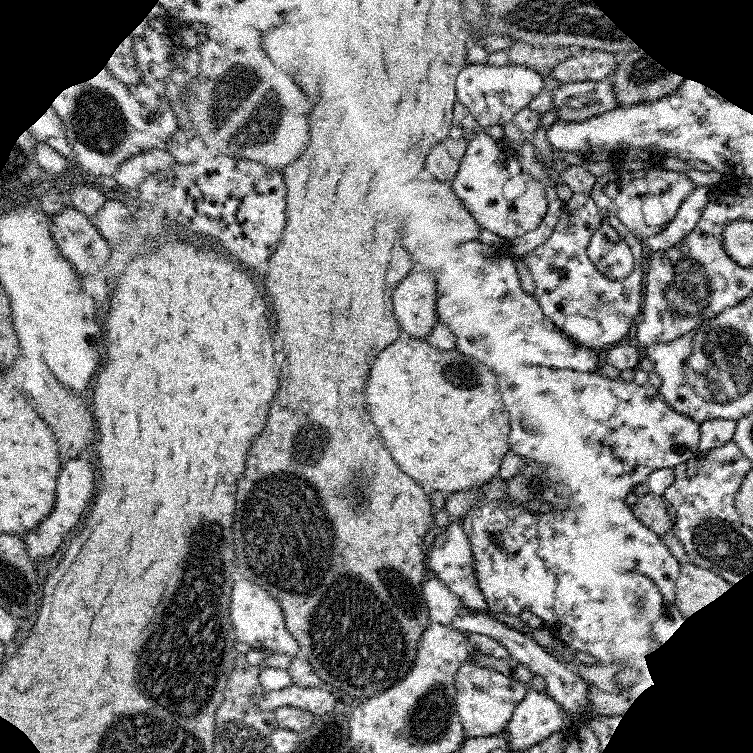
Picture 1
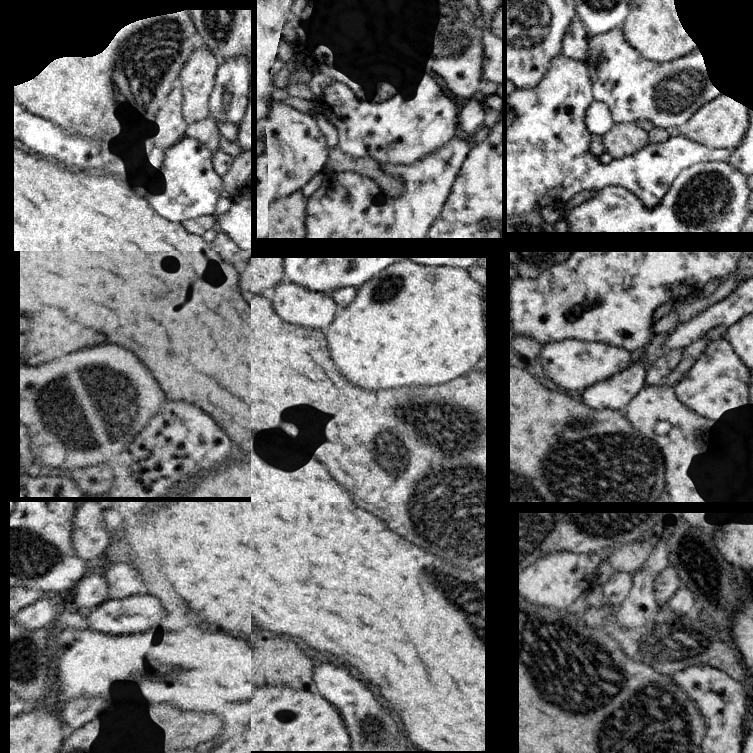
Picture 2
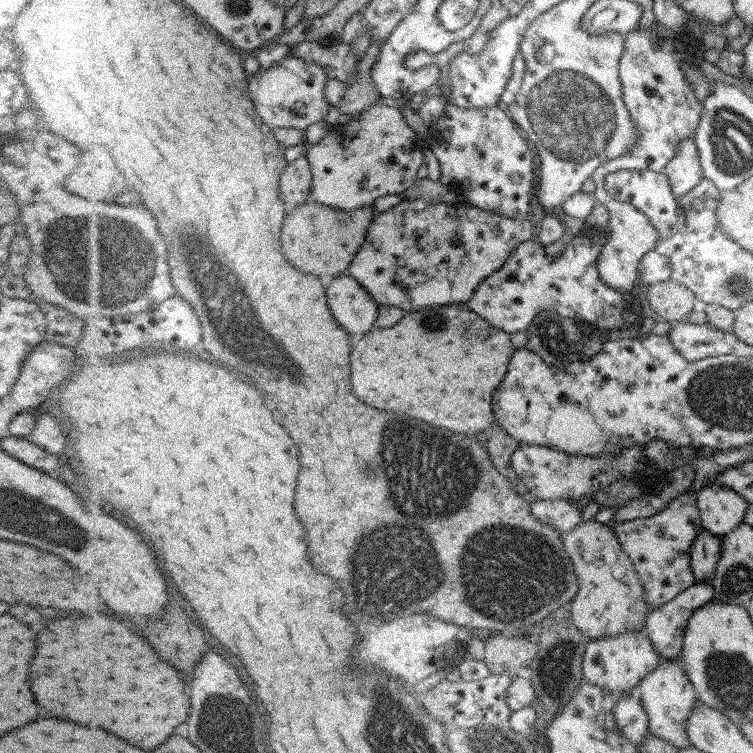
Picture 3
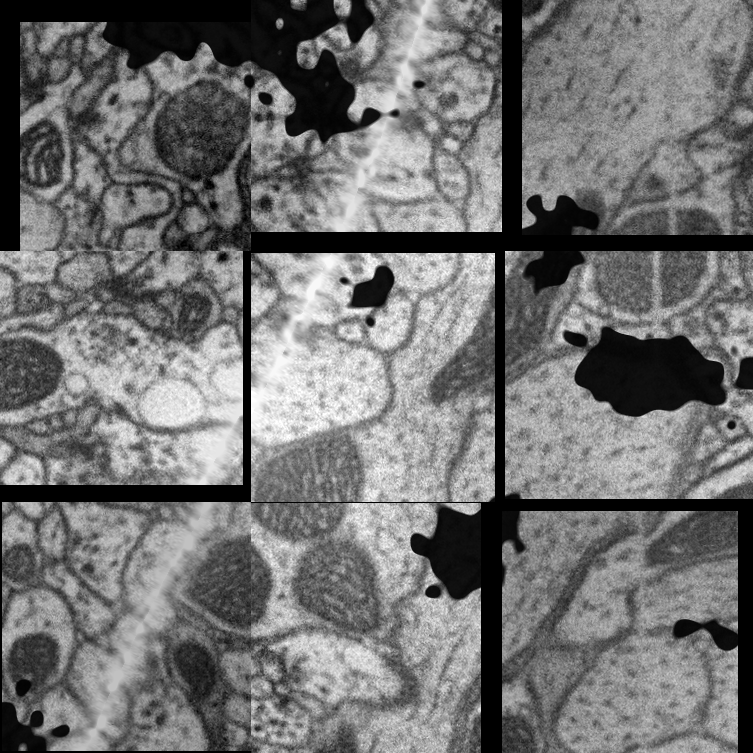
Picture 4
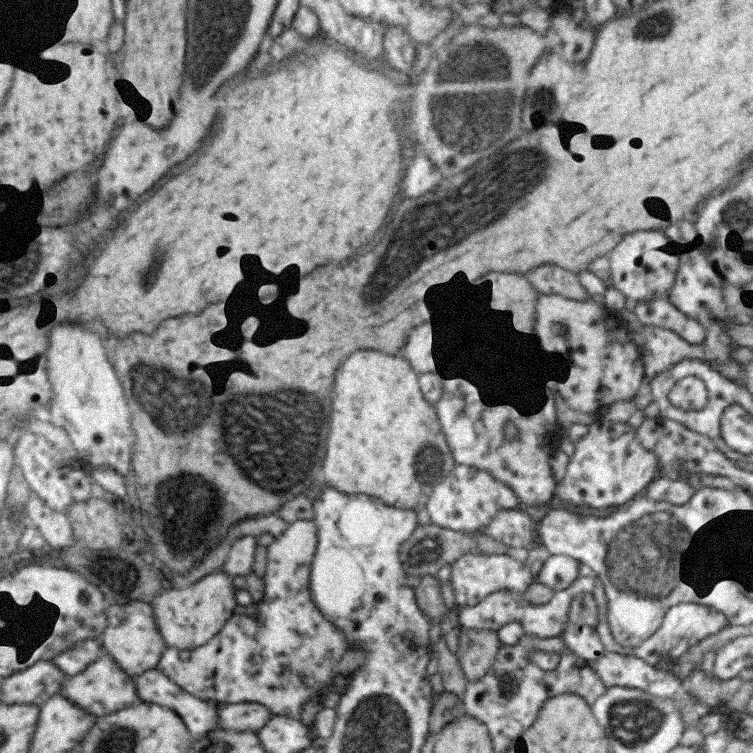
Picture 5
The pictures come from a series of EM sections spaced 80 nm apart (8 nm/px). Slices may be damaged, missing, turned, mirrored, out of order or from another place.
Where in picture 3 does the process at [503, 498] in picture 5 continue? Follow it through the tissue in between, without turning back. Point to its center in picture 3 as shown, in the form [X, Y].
[531, 283]

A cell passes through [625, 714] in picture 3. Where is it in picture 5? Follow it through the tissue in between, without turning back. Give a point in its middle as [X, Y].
[78, 657]

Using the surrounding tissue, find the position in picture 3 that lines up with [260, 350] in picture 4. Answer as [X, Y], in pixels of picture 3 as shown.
[492, 356]

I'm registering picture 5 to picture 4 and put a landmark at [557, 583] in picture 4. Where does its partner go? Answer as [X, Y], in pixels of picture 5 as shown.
[174, 190]

